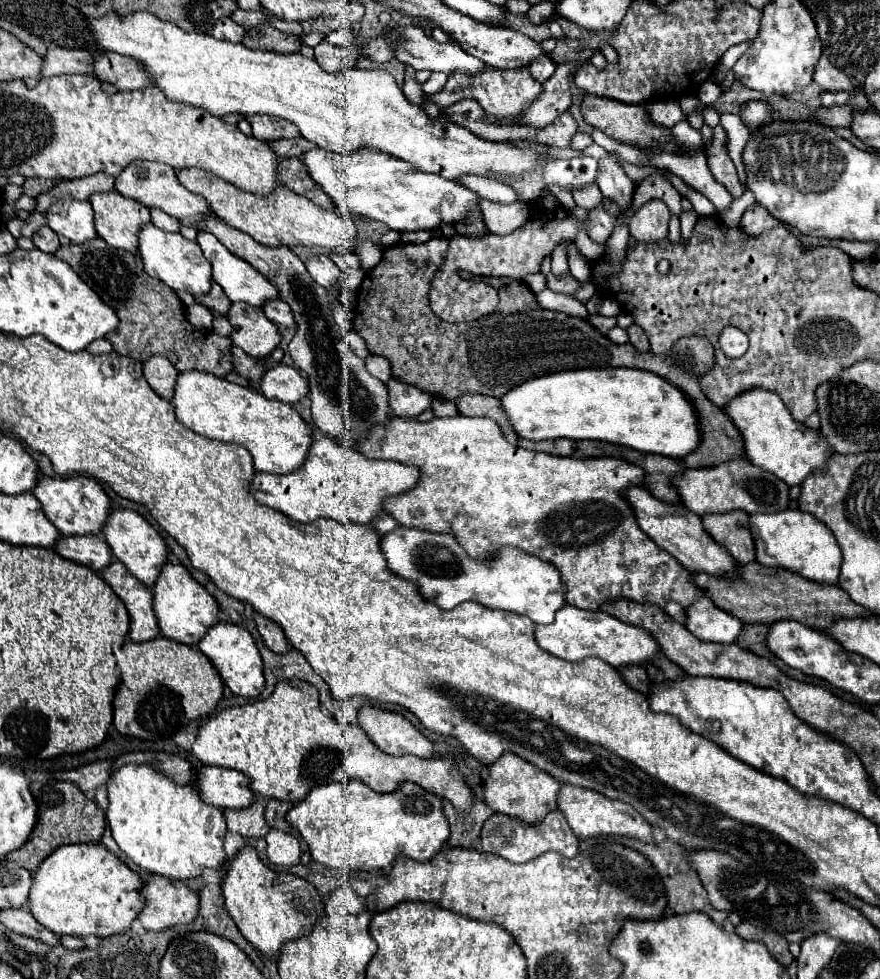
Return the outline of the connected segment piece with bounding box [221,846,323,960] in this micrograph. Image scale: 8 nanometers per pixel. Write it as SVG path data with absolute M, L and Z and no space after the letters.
M243 846L231 858L221 884L221 892L225 896L225 906L243 938L251 942L259 952L275 960L285 940L307 936L323 912L323 898L311 882L287 872L273 872L261 862L253 846Z

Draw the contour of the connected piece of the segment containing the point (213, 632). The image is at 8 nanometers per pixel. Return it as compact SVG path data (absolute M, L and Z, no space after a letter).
M217 622L203 634L197 648L211 660L211 664L217 668L223 682L233 690L233 694L243 696L243 698L255 698L261 694L261 690L265 686L263 662L261 662L257 646L255 646L255 640L251 638L251 634L245 628L235 626L231 622Z

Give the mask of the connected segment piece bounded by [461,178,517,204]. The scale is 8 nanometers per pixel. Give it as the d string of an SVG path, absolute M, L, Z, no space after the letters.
M463 178L461 180L463 186L469 186L469 190L473 190L477 196L487 198L491 202L501 202L501 204L511 204L517 200L515 192L499 182L489 182L485 178Z

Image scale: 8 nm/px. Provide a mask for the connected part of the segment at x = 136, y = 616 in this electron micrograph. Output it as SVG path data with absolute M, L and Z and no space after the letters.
M113 560L109 566L105 566L101 576L121 598L121 602L129 612L129 618L131 618L129 638L133 642L153 640L159 634L159 628L151 606L153 604L151 588L139 582L137 578L133 578L133 574L129 574L119 560Z

